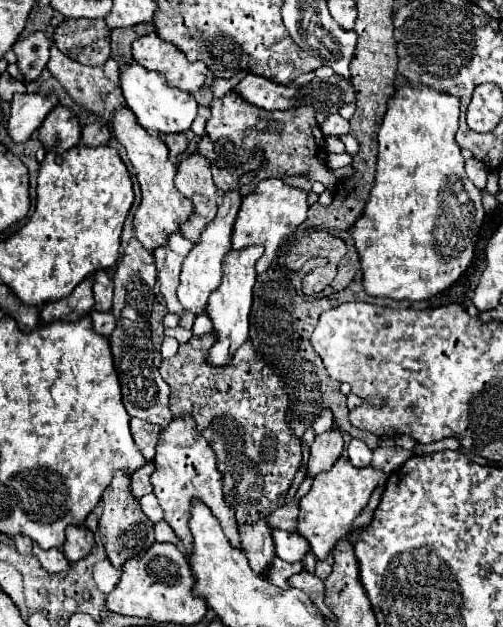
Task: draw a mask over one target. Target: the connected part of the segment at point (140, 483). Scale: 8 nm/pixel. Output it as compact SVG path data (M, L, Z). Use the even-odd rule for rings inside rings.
M147 462L145 466L141 466L139 470L135 470L135 472L131 474L131 492L133 492L133 496L135 496L137 500L143 498L145 494L149 494L149 492L153 490L153 486L151 486L151 482L149 482L153 470L155 470L153 462Z

